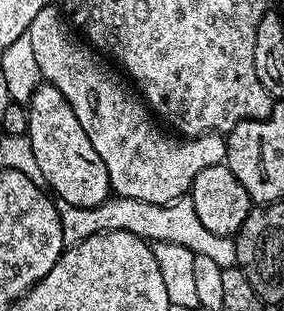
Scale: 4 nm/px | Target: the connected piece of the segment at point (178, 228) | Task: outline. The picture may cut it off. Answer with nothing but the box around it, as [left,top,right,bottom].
[59,197,236,269]

